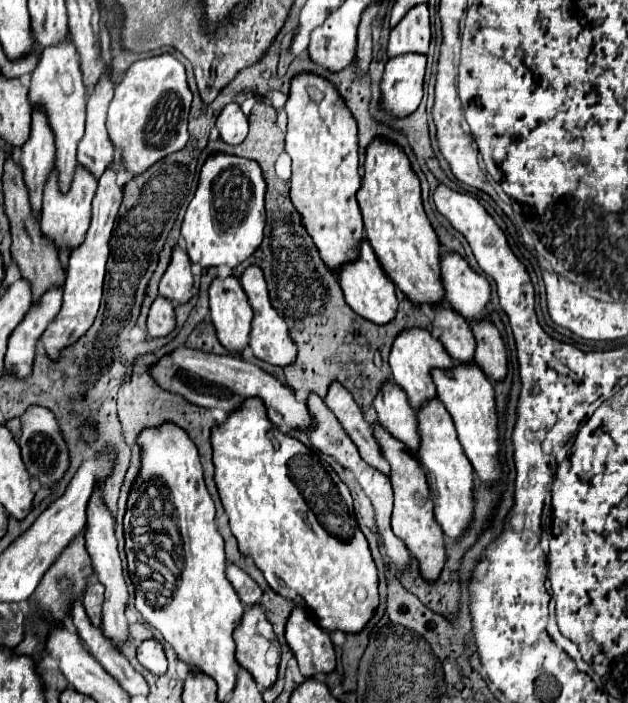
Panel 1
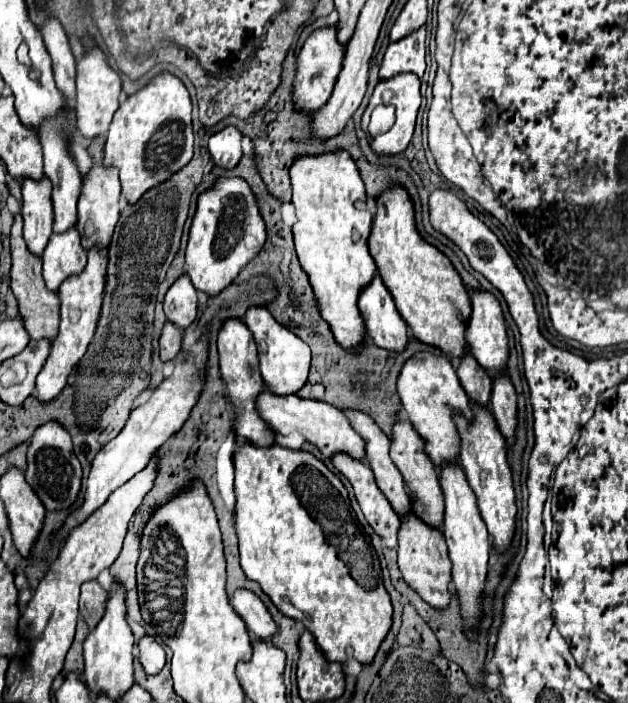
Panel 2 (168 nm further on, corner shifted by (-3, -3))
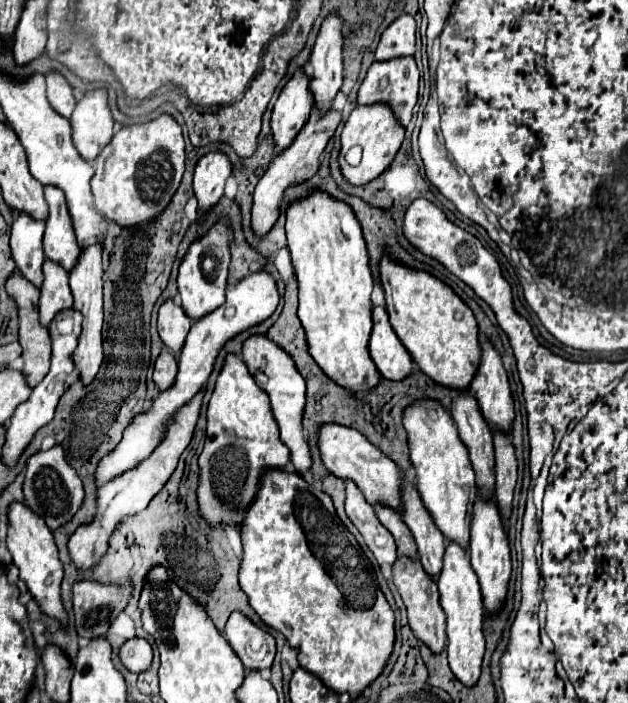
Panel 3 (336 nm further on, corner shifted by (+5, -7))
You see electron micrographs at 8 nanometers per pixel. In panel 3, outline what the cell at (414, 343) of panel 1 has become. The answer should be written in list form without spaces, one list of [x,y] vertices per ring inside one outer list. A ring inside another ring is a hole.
[[[420,400],[404,410],[404,426],[408,432],[410,458],[418,476],[418,492],[426,510],[446,540],[468,550],[470,516],[476,500],[474,470],[468,460],[468,450],[458,438],[450,412],[436,400]]]

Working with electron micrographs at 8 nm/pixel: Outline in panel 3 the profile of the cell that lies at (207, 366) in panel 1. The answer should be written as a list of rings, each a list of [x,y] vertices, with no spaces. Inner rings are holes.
[[[326,424],[320,428],[320,440],[318,440],[320,456],[324,466],[342,480],[352,480],[360,492],[364,494],[366,502],[376,506],[388,506],[396,512],[402,512],[402,474],[400,468],[384,456],[374,444],[370,444],[360,432],[348,426],[338,424]]]

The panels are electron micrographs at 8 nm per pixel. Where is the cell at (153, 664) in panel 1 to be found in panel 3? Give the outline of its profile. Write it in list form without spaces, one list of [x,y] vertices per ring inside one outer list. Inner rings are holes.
[[[132,638],[120,646],[118,658],[130,672],[142,672],[152,662],[152,648],[144,638]]]

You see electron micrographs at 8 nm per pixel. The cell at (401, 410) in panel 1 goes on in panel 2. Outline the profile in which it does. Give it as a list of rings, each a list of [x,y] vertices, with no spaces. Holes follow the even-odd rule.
[[[396,420],[394,422],[392,436],[390,436],[390,458],[404,476],[406,490],[414,498],[416,514],[422,516],[422,520],[426,524],[440,528],[442,514],[444,514],[444,498],[442,498],[442,490],[436,482],[438,474],[434,472],[436,470],[434,464],[430,464],[430,456],[426,456],[426,450],[422,448],[422,438],[418,436],[418,432],[414,432],[414,428],[410,428],[408,420]]]

